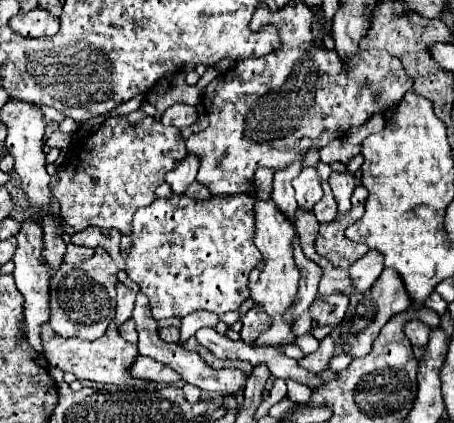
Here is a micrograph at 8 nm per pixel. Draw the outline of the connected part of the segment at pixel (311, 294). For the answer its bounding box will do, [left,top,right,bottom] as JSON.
[288,235,322,319]

